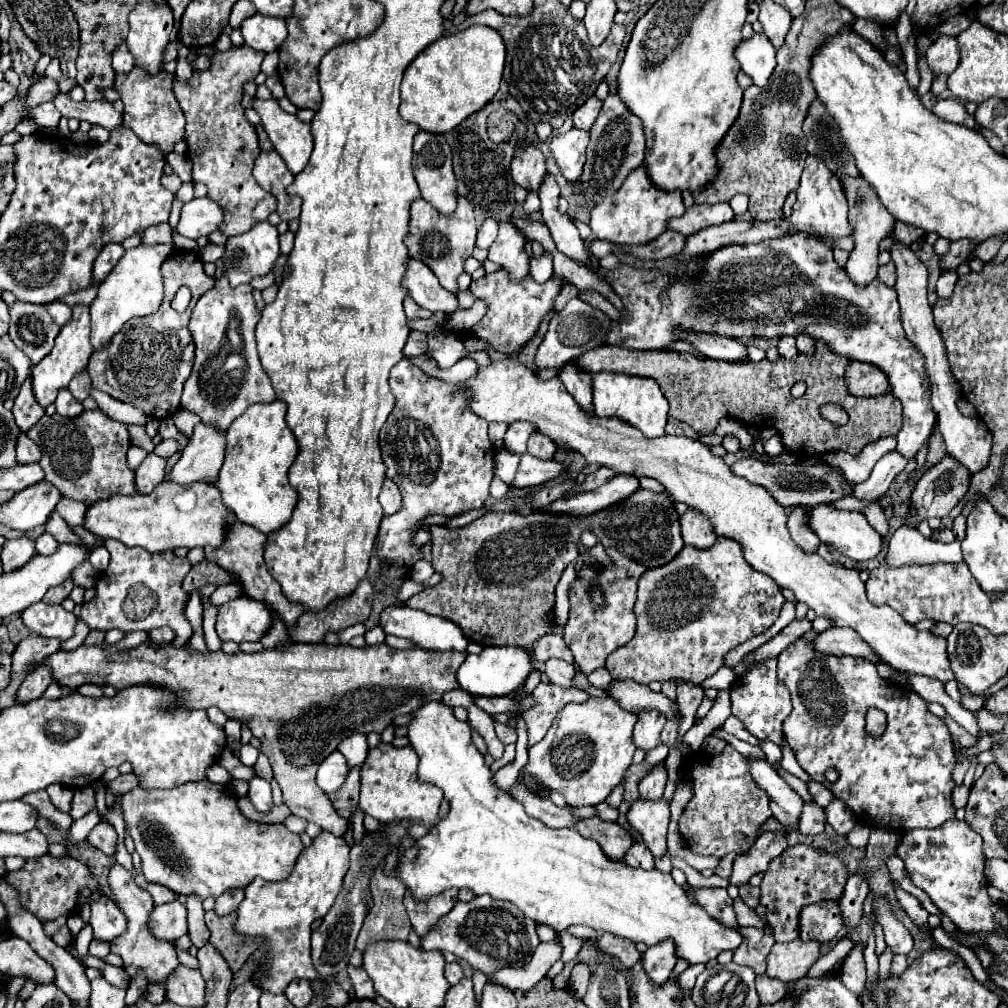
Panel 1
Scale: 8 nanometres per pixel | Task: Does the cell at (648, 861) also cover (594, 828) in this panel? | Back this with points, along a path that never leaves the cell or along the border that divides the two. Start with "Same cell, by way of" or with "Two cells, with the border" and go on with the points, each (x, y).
Two cells, with the border (623, 861), (626, 851), (628, 851), (628, 849), (630, 849), (630, 847), (632, 847), (632, 845), (635, 842)

